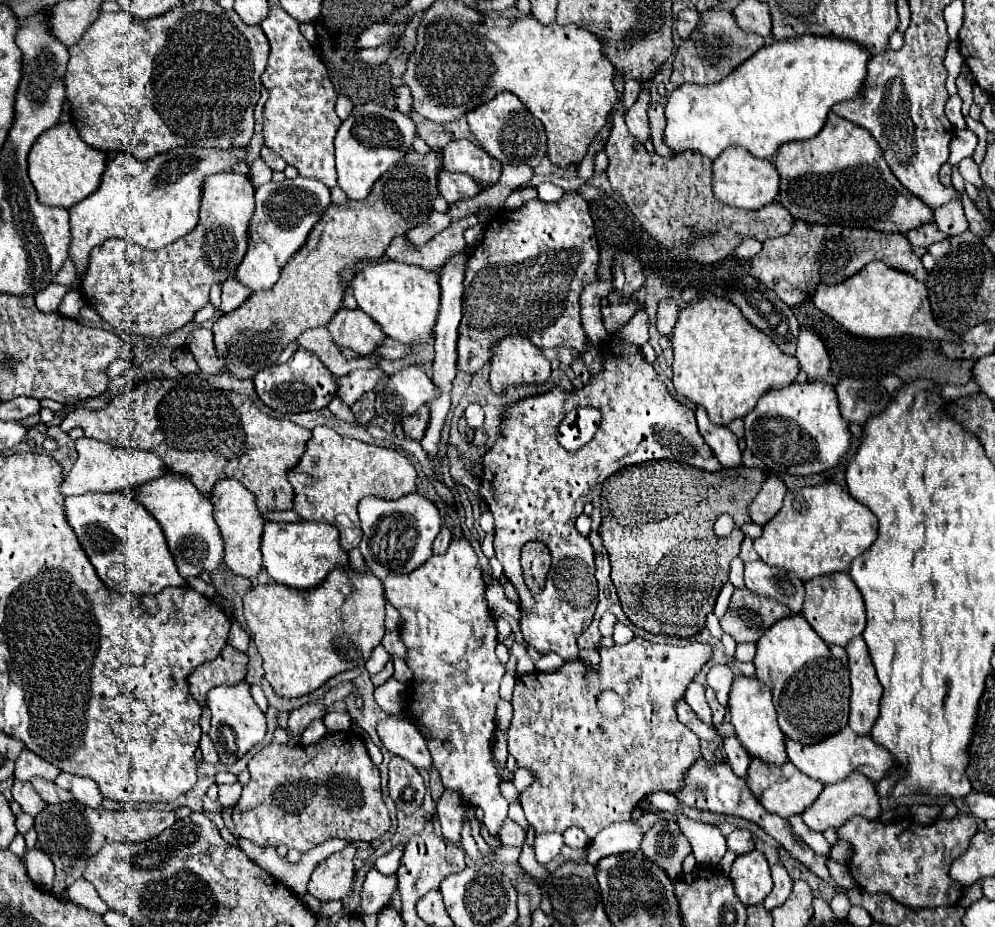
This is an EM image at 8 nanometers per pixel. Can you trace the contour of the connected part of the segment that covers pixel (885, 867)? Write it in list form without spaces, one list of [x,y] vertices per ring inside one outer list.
[[[956,815],[954,819],[936,819],[932,825],[916,825],[912,819],[902,819],[894,823],[880,823],[880,821],[866,821],[864,817],[852,817],[848,825],[842,825],[838,829],[838,837],[852,843],[852,859],[848,863],[850,875],[854,877],[856,885],[862,887],[866,893],[888,893],[894,901],[900,905],[912,907],[912,909],[934,909],[934,907],[952,907],[962,897],[962,885],[950,879],[948,869],[954,859],[958,859],[962,853],[966,853],[972,837],[976,835],[978,825],[974,817],[970,815]]]

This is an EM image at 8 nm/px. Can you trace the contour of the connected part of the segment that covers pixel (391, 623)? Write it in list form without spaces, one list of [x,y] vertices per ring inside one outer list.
[[[386,603],[386,631],[398,631],[400,613],[392,603]]]

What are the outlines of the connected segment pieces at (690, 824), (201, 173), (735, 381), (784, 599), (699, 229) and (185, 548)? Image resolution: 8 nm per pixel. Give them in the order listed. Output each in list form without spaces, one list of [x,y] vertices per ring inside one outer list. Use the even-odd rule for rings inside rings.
[[[678,815],[678,827],[682,835],[690,841],[696,861],[704,867],[718,867],[726,853],[726,839],[716,825],[706,825]]]
[[[180,147],[160,153],[150,161],[138,161],[128,153],[118,153],[112,161],[108,161],[100,187],[86,197],[86,201],[80,201],[70,209],[70,259],[74,259],[78,275],[82,277],[90,251],[110,237],[122,237],[134,245],[160,249],[188,235],[198,223],[206,177],[230,173],[234,165],[246,161],[246,157],[248,147],[234,147],[228,151]]]
[[[718,297],[700,299],[698,303],[680,311],[680,317],[672,333],[672,349],[672,383],[676,393],[686,397],[692,405],[704,407],[714,425],[730,425],[734,419],[746,417],[746,413],[750,413],[756,407],[758,397],[772,389],[782,389],[784,385],[790,385],[798,375],[796,357],[786,357],[770,341],[770,337],[766,337],[766,333],[754,329],[754,325],[750,325],[750,321],[744,319],[744,315],[734,303]]]
[[[752,561],[744,565],[744,581],[752,593],[776,599],[794,613],[800,613],[804,603],[804,585],[794,577],[794,573],[774,569],[764,561]]]
[[[620,77],[614,79],[614,85],[618,101],[614,107],[614,127],[604,147],[608,155],[606,175],[612,189],[622,195],[626,207],[652,239],[664,245],[670,253],[684,255],[694,263],[716,263],[730,257],[738,243],[748,237],[762,243],[790,233],[794,217],[790,217],[788,209],[778,201],[758,213],[746,213],[718,201],[712,193],[712,161],[706,161],[706,157],[690,157],[690,153],[686,153],[686,157],[660,157],[656,153],[648,153],[624,125],[624,109],[620,107],[624,83]]]
[[[166,473],[164,477],[142,485],[134,491],[134,499],[142,503],[154,519],[162,525],[170,553],[184,579],[198,577],[202,571],[216,571],[224,565],[224,543],[220,529],[212,517],[212,503],[206,495],[198,493],[196,485],[178,473]]]

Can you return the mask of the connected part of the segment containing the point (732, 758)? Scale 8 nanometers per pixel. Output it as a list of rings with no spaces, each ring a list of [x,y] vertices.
[[[726,737],[724,739],[724,753],[728,757],[728,765],[732,767],[732,773],[736,777],[746,777],[750,757],[744,753],[742,745],[738,745],[736,737]]]

